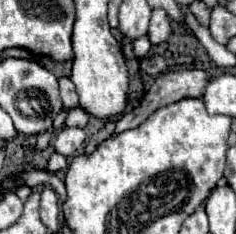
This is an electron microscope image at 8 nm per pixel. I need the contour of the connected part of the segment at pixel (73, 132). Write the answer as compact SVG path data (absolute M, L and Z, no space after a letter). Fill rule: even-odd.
M63 128L53 142L55 152L63 156L73 156L85 144L85 132L81 128Z

